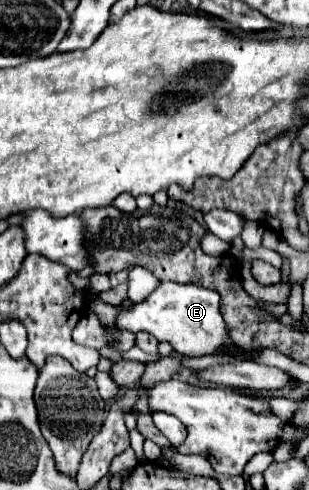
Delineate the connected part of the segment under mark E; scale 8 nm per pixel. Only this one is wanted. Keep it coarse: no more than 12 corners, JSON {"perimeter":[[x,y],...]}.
{"perimeter":[[160,282],[116,324],[148,332],[184,356],[220,350],[252,358],[230,338],[220,298]]}

